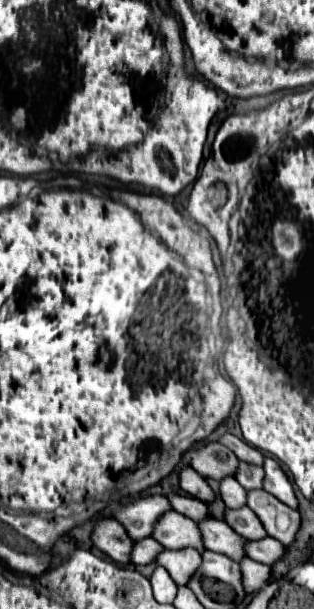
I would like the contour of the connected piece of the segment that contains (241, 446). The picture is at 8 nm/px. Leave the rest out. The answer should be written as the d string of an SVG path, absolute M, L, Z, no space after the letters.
M226 433L226 435L222 435L218 441L220 441L222 445L226 445L228 449L232 449L240 461L248 461L248 463L254 463L254 465L262 465L264 455L262 455L258 449L250 447L248 443L244 443L242 439Z

